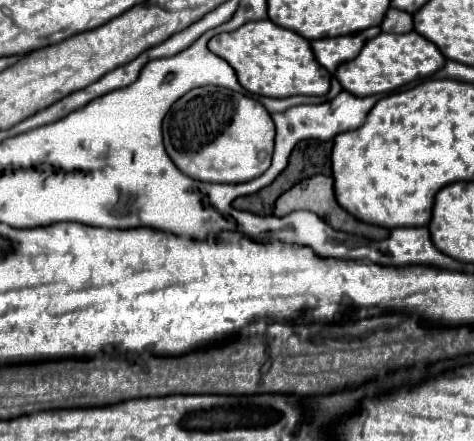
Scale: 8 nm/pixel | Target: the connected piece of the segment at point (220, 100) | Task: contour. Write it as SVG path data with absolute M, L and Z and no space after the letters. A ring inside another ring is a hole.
M213 85L191 89L187 95L173 103L171 111L163 121L163 141L167 155L183 173L187 173L187 177L209 183L241 183L263 175L271 165L273 139L275 139L273 119L259 101L243 93L235 93L231 89Z

